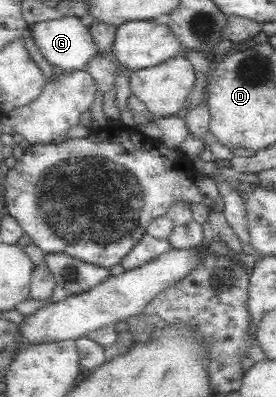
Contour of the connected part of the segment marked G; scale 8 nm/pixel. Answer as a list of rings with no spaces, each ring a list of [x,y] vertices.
[[[65,16],[36,22],[29,29],[42,56],[50,64],[58,66],[64,71],[85,69],[87,62],[99,53],[93,36],[90,34],[89,25],[79,16]]]

